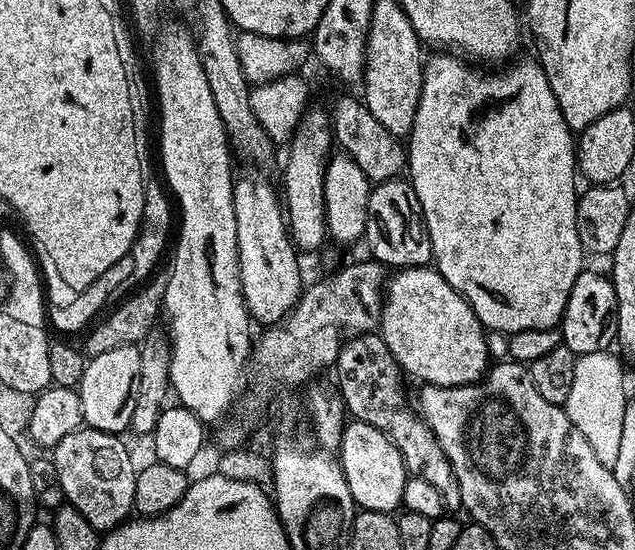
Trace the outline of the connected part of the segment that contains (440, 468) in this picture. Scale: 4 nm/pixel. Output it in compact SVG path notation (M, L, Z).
M379 333L364 335L364 341L349 345L344 343L340 355L336 359L334 371L340 374L338 390L344 400L344 410L352 419L361 419L366 425L374 425L374 429L382 429L394 441L398 453L402 453L402 461L406 465L409 476L417 475L442 493L442 501L449 512L459 512L462 507L462 489L458 489L458 477L454 477L454 469L450 465L450 457L442 453L442 445L438 445L438 437L423 419L417 408L408 404L408 395L404 392L406 376L401 371L398 361L386 349L386 341Z

